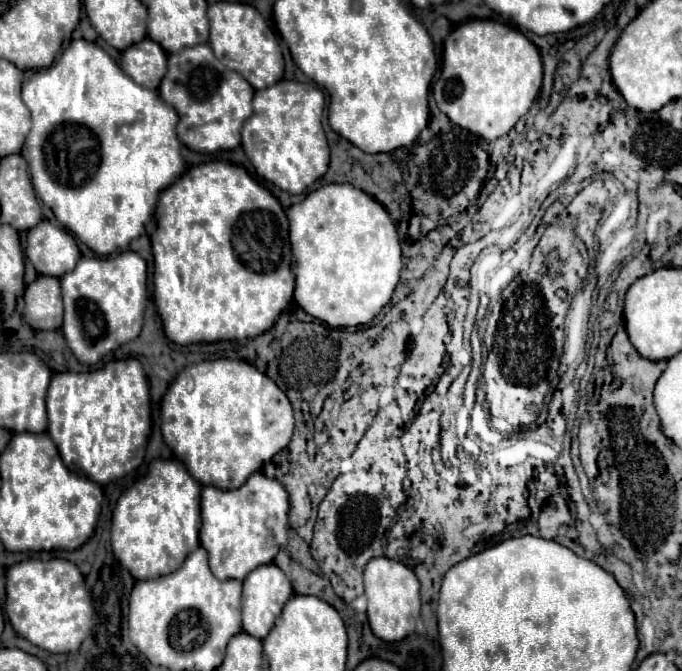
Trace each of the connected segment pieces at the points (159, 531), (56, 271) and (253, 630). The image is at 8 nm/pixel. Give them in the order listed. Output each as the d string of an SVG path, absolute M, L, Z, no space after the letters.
M157 459L149 473L129 487L117 501L111 525L115 559L135 577L153 579L175 571L199 547L201 485L177 459Z
M47 219L29 229L25 253L39 275L55 277L73 271L81 257L73 235L65 227L53 225Z
M275 563L251 571L243 581L243 631L263 639L291 595L291 583Z

